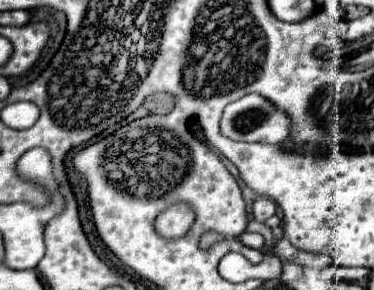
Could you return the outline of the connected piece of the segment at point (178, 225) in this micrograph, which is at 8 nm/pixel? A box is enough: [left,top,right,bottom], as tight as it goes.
[154,202,194,238]

